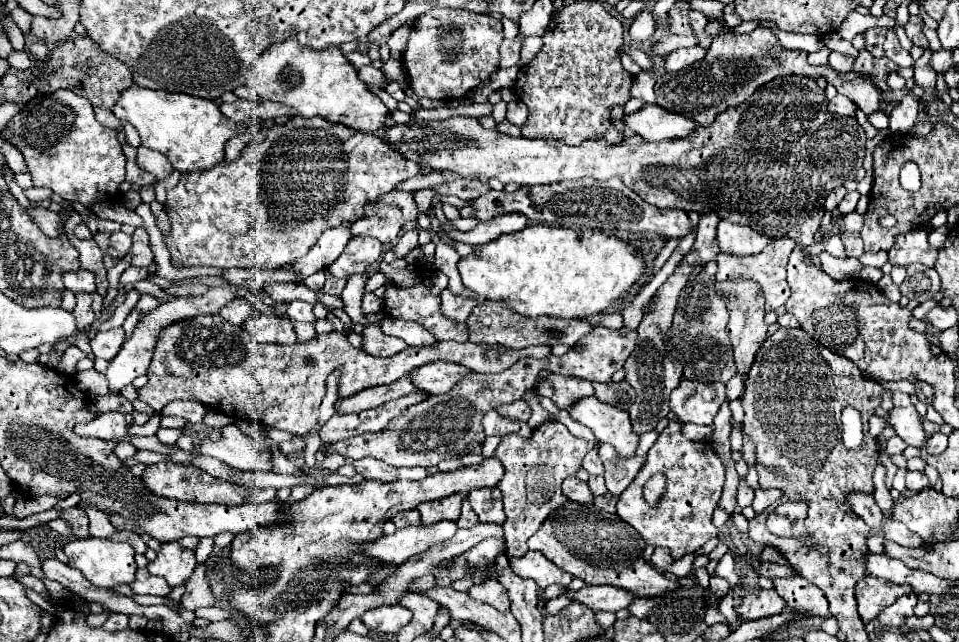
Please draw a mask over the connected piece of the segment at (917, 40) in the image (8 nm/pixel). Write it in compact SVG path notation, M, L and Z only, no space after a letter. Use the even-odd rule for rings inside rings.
M909 16L909 22L905 26L905 32L907 36L913 40L915 46L921 46L921 48L929 48L929 42L923 34L923 20L919 16Z

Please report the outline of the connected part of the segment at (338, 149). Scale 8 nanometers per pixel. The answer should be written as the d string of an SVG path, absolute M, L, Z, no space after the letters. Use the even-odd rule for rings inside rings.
M291 118L287 124L281 126L273 126L269 130L253 130L251 132L251 142L247 142L245 150L241 152L241 156L233 162L221 162L217 166L213 166L211 170L203 170L203 172L185 172L181 174L181 180L175 188L167 190L167 200L165 200L165 212L169 216L169 224L171 230L165 238L165 246L171 252L173 262L177 262L179 266L215 266L215 268L263 268L273 264L273 268L283 268L287 264L291 264L295 258L305 256L309 252L309 248L317 242L317 238L333 226L341 226L341 222L355 222L357 218L365 216L365 206L371 202L377 202L379 196L391 192L401 180L407 180L411 176L419 174L419 164L409 162L407 158L403 158L399 152L391 150L387 142L383 142L379 136L375 134L365 134L359 130L353 130L349 126L341 126L341 124L331 124L325 122L323 118Z

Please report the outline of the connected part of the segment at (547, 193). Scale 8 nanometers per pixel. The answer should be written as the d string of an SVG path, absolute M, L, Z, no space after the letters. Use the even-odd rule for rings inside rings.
M581 178L577 182L557 182L549 186L521 186L517 192L489 190L475 200L475 218L489 220L497 214L521 212L529 220L565 228L601 228L605 234L639 234L655 232L659 236L681 238L691 232L689 218L683 210L661 210L647 204L639 194L629 190L619 178L595 180Z

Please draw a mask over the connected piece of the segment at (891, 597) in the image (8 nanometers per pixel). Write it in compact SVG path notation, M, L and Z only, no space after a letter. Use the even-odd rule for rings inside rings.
M867 574L855 586L855 598L857 598L857 606L859 606L859 616L863 618L863 622L871 622L873 618L877 618L877 614L885 606L893 604L899 596L911 594L911 592L913 592L911 586L893 584L889 580L873 578L873 574Z

